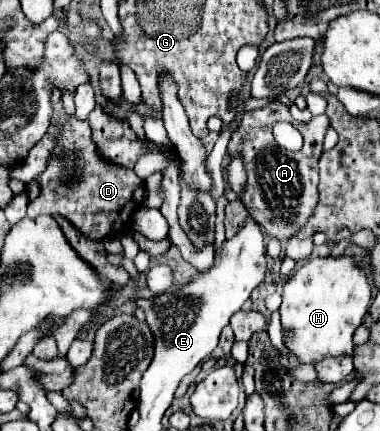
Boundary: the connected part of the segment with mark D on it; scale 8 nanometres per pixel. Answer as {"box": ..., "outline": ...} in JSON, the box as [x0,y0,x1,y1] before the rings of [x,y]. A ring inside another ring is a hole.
{"box":[27,89,145,241],"outline":[[[53,89],[51,125],[59,125],[61,133],[55,139],[55,149],[45,171],[37,177],[41,193],[33,203],[29,203],[27,217],[33,219],[43,213],[61,215],[69,219],[85,237],[95,241],[101,241],[113,233],[127,233],[131,229],[133,209],[137,209],[145,199],[145,181],[137,177],[133,169],[113,165],[101,157],[97,145],[93,145],[89,121],[81,121],[77,115],[67,115],[57,89]]]}

